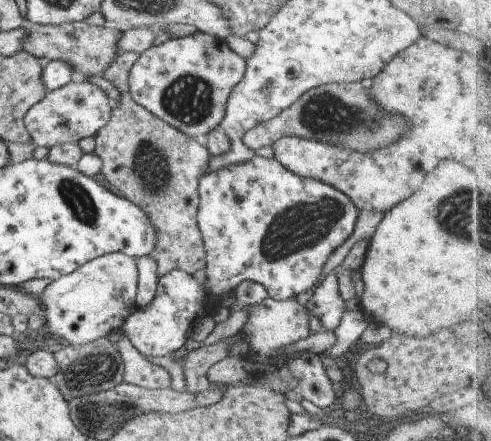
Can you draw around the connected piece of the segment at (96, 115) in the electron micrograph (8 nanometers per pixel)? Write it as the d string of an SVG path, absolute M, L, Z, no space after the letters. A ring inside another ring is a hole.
M74 78L58 89L47 91L39 102L27 110L24 125L37 147L77 143L81 138L93 136L109 120L112 102L96 85Z

